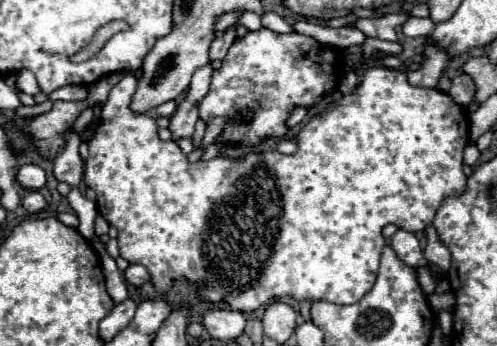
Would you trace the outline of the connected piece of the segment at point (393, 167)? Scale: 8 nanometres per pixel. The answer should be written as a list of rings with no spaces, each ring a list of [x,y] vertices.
[[[373,66],[363,74],[361,84],[347,96],[341,96],[323,112],[313,116],[297,136],[299,150],[293,156],[283,156],[281,152],[263,152],[263,154],[247,154],[243,160],[229,160],[229,158],[211,158],[199,162],[187,162],[185,154],[179,146],[169,140],[163,142],[157,136],[155,118],[149,114],[133,114],[129,110],[131,96],[137,88],[137,76],[133,72],[125,72],[125,76],[113,86],[103,112],[101,124],[95,130],[93,138],[89,140],[89,158],[85,164],[85,184],[97,192],[97,206],[99,214],[109,220],[119,230],[119,250],[121,258],[129,260],[131,264],[141,264],[149,270],[151,280],[157,290],[169,290],[175,278],[189,278],[201,286],[201,294],[209,302],[225,302],[233,310],[257,310],[263,304],[269,304],[273,298],[293,296],[295,300],[327,300],[333,304],[353,304],[363,298],[375,284],[379,272],[379,232],[385,224],[395,224],[409,232],[419,232],[427,224],[433,222],[437,208],[443,204],[445,198],[461,196],[467,190],[467,176],[463,174],[463,150],[469,144],[469,120],[467,112],[461,104],[457,104],[447,92],[437,88],[421,88],[411,86],[407,74],[401,70],[391,70],[385,66]]]

